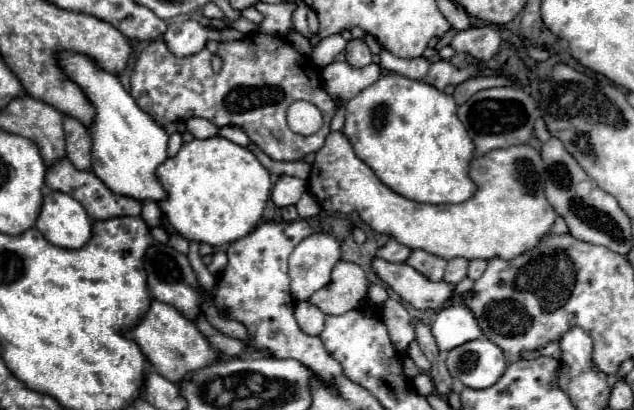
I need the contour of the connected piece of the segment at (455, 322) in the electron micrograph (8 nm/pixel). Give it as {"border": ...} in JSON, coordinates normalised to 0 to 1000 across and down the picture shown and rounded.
{"border":[[[724,741],[689,756],[686,785],[680,790],[680,810],[696,859],[708,859],[740,829],[759,824],[749,771],[743,771],[740,751],[724,746]]]}

